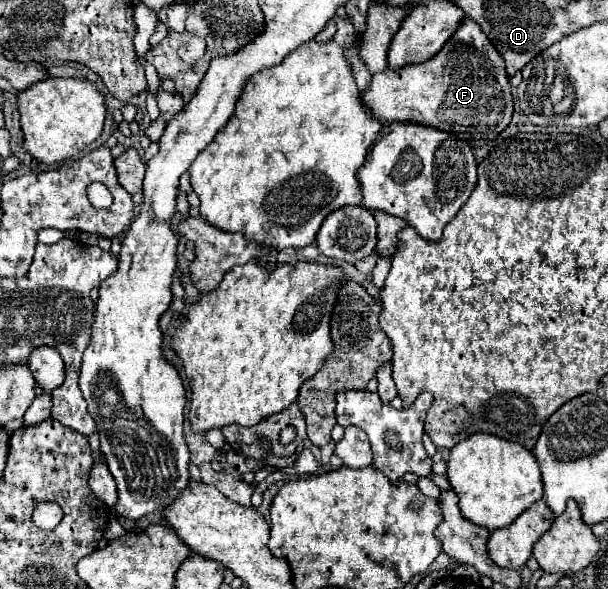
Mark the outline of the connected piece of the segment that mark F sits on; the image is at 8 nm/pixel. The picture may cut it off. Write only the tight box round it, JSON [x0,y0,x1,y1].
[362,17,514,147]

